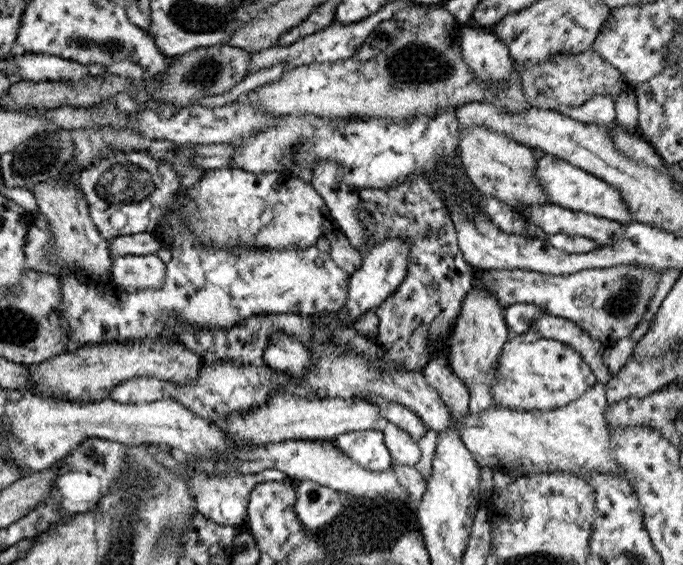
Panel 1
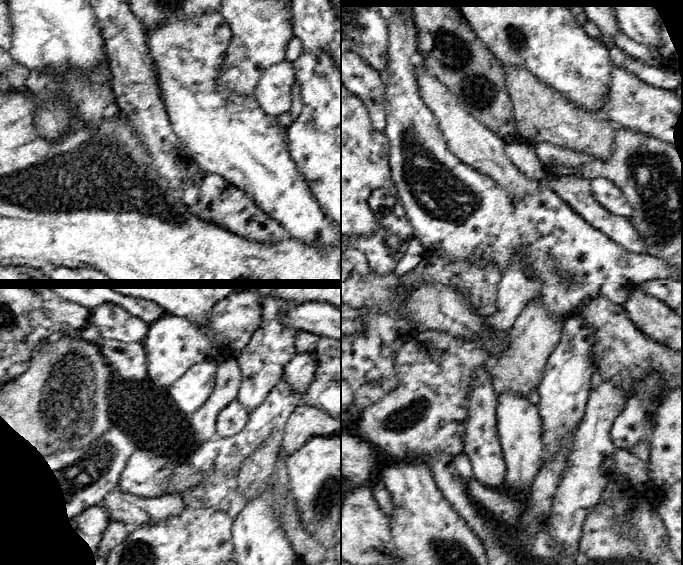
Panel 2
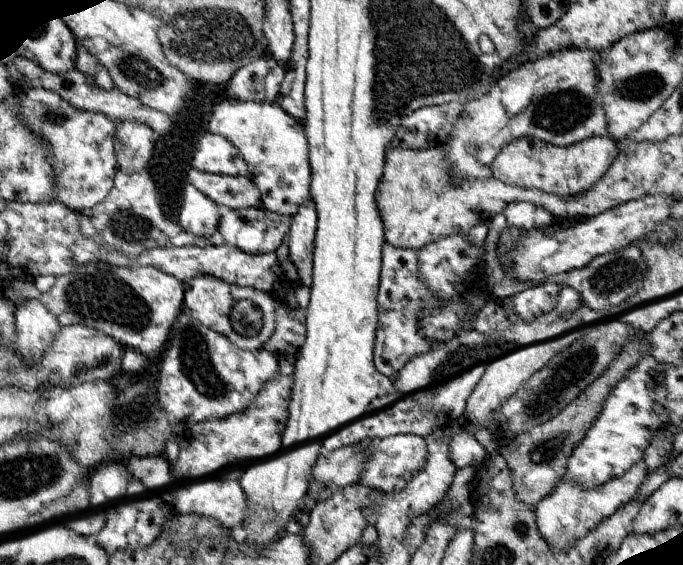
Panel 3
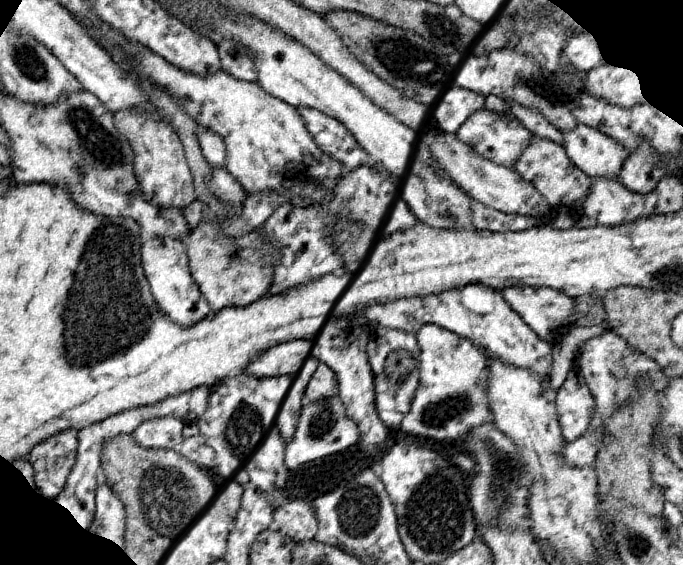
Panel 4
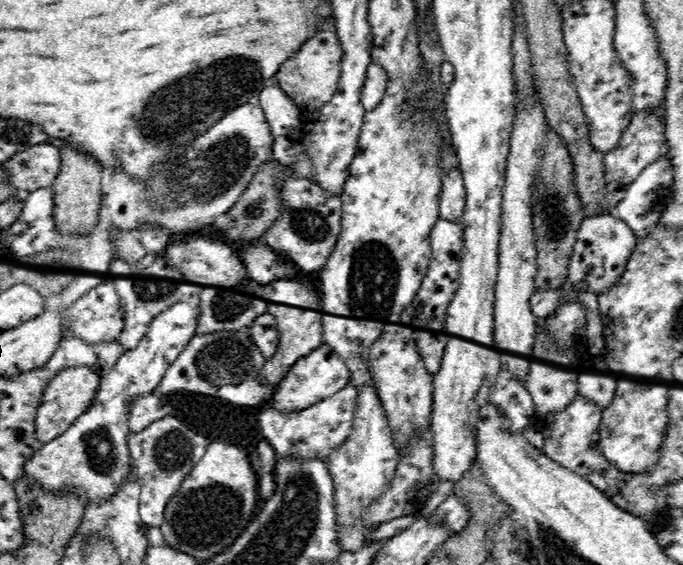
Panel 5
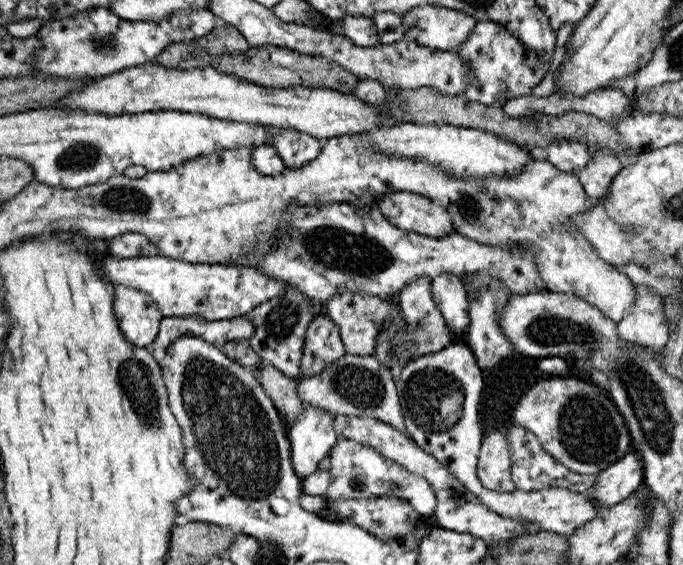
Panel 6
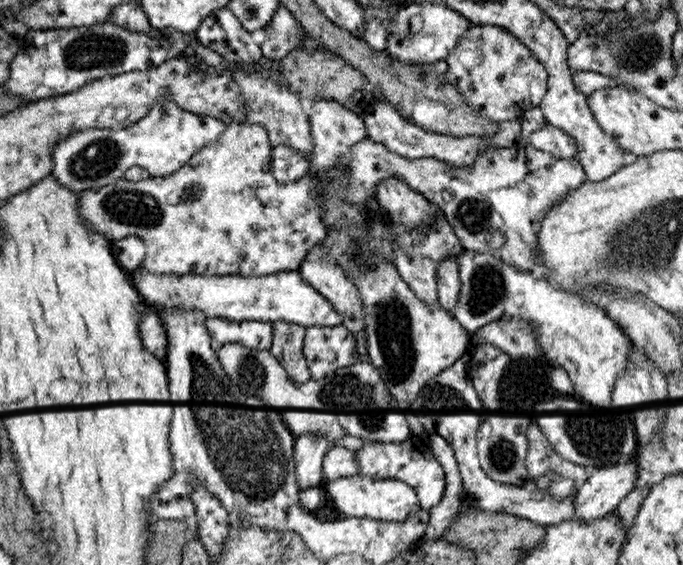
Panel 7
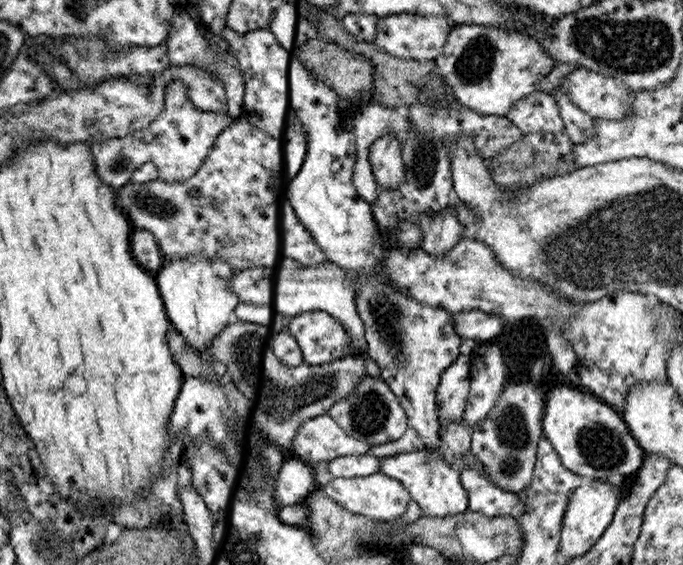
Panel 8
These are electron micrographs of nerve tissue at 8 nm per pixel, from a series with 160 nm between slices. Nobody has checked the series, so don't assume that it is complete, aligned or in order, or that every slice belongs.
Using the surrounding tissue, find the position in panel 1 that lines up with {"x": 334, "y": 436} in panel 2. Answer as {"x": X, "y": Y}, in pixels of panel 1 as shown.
{"x": 474, "y": 347}

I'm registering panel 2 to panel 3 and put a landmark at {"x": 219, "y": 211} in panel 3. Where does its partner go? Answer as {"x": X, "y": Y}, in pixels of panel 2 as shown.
{"x": 245, "y": 403}

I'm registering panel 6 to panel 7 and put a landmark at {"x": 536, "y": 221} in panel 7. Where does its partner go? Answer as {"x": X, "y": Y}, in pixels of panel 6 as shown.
{"x": 536, "y": 215}

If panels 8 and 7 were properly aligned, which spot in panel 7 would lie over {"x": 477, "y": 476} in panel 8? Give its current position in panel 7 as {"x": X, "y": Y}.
{"x": 480, "y": 467}

